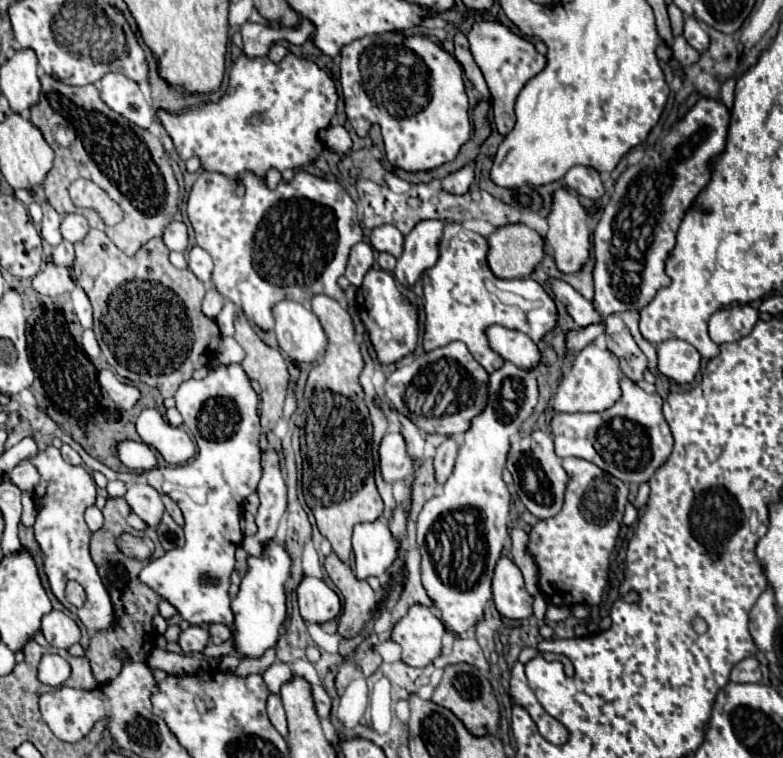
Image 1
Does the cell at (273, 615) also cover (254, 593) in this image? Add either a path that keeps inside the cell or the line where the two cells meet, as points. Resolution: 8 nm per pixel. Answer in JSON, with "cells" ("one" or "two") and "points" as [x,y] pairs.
{"cells":"one","points":[[254,613]]}

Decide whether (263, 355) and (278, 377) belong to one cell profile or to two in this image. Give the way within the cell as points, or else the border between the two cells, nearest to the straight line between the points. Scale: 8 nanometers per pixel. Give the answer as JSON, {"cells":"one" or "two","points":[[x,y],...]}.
{"cells":"one","points":[[268,366]]}

